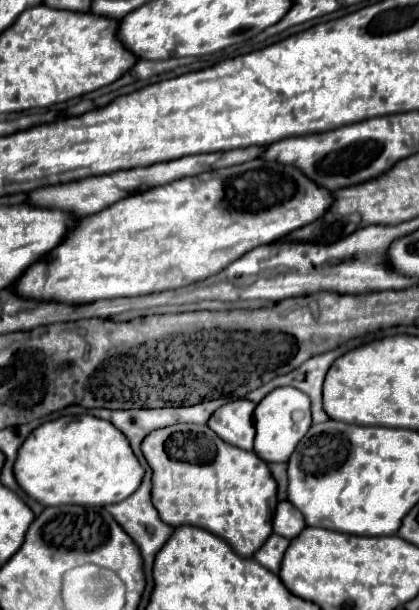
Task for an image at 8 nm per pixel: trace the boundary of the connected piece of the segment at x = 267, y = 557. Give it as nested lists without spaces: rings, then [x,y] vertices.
[[[270,534],[270,538],[262,544],[262,548],[254,554],[254,560],[264,564],[268,570],[272,572],[278,572],[280,568],[280,562],[282,562],[282,556],[288,548],[290,540],[286,540],[284,536],[278,536],[278,534]]]

